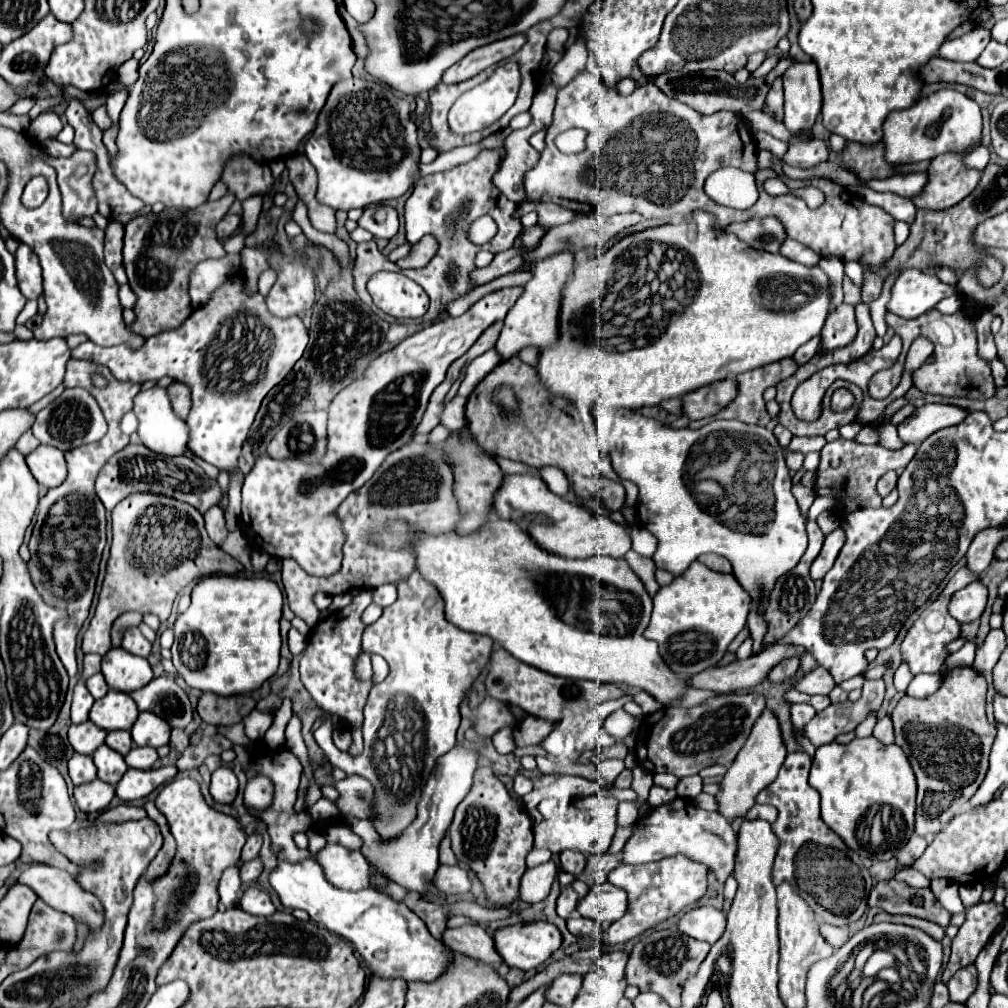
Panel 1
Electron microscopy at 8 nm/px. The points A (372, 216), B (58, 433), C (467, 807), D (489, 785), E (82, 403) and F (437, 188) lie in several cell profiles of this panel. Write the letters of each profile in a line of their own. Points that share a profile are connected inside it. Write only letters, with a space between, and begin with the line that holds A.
A
B E
C D
F

